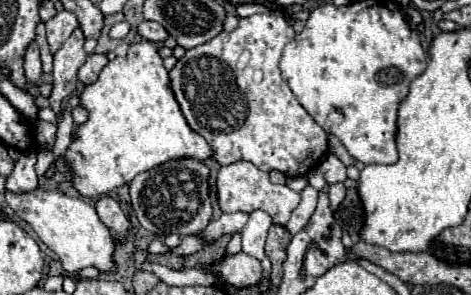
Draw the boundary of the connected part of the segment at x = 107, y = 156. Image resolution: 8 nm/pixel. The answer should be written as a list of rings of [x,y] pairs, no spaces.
[[[140,41],[128,47],[126,57],[116,57],[110,61],[98,75],[98,81],[84,87],[80,93],[82,107],[90,113],[86,125],[76,127],[76,139],[72,139],[66,161],[72,167],[74,173],[74,187],[84,197],[96,197],[102,193],[110,193],[112,189],[118,189],[122,185],[128,185],[138,173],[154,169],[162,163],[192,157],[198,161],[204,161],[210,157],[210,147],[192,127],[186,123],[180,105],[172,93],[170,87],[170,75],[168,69],[162,63],[160,51],[150,41]]]

